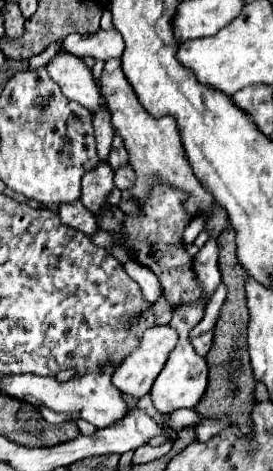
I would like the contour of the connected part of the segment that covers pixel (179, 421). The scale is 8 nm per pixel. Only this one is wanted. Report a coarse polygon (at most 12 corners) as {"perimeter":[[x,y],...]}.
{"perimeter":[[176,409],[168,427],[180,431],[202,421],[194,409]]}

